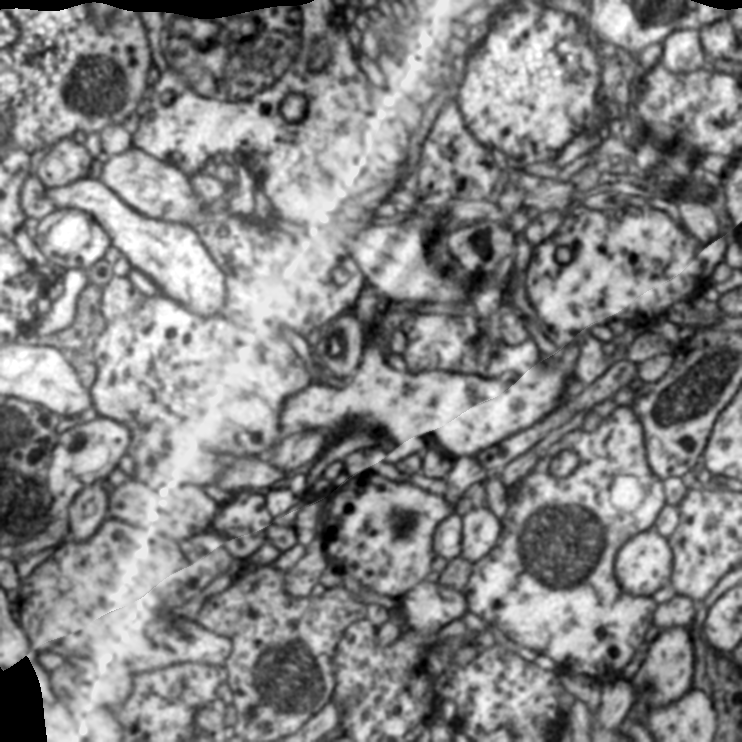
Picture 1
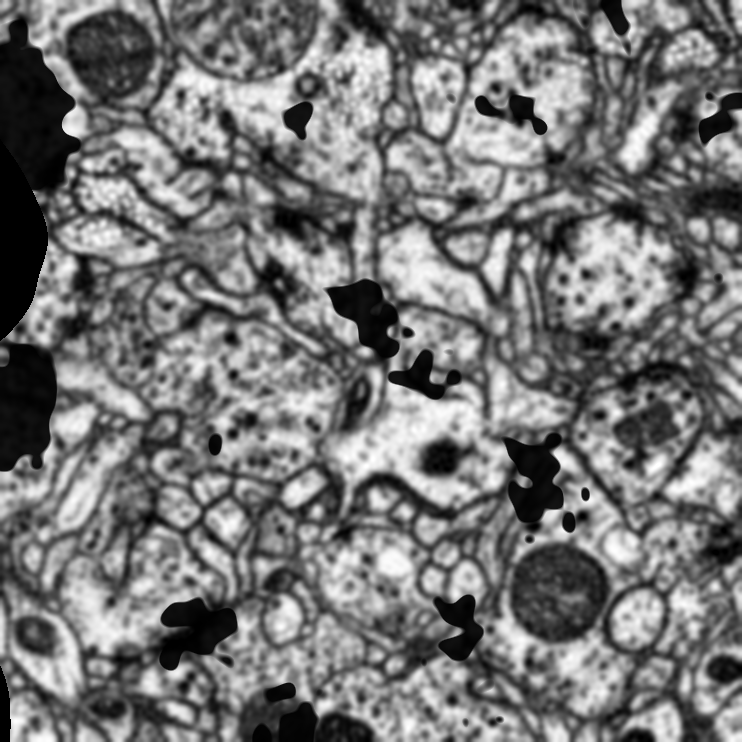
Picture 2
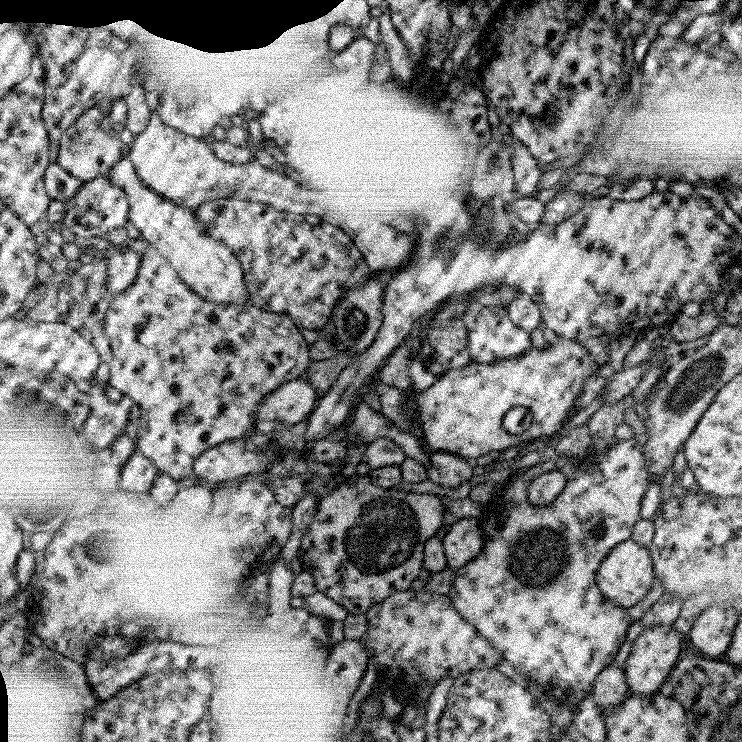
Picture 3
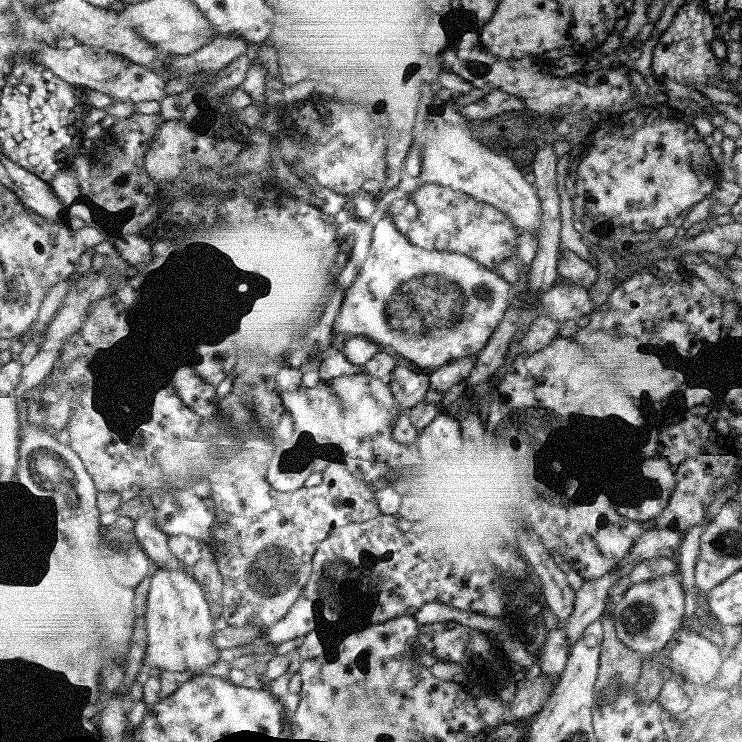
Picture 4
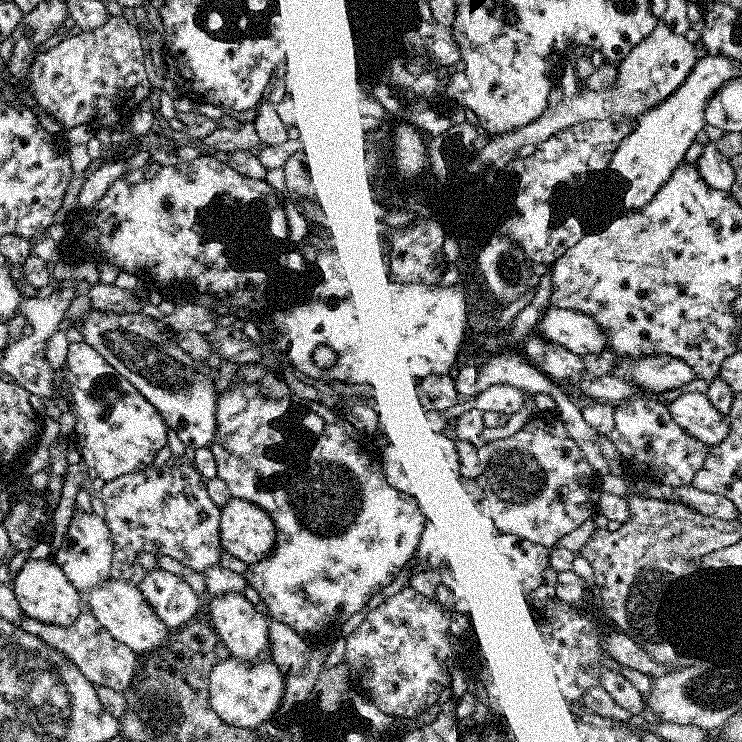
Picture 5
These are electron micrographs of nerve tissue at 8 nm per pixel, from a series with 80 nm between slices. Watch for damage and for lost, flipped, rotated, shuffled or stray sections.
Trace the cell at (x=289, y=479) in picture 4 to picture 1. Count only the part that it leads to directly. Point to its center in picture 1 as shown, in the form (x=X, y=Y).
(x=301, y=579)

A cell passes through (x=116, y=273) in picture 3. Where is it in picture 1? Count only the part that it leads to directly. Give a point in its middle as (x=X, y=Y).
(x=118, y=297)

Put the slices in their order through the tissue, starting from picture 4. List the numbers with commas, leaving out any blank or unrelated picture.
4, 2, 1, 5, 3

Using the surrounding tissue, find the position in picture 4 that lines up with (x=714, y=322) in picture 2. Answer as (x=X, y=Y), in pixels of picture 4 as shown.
(x=741, y=224)

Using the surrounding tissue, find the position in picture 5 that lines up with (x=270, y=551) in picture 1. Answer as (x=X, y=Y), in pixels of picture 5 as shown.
(x=653, y=479)

